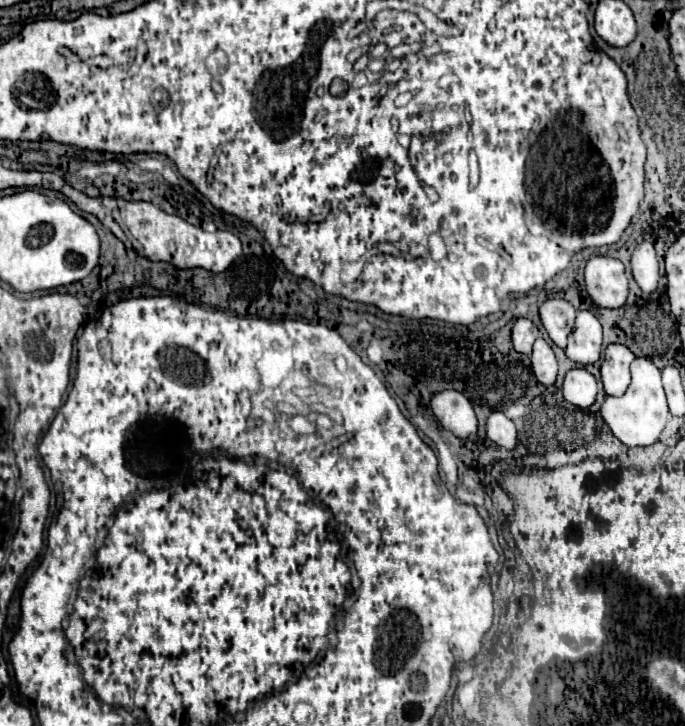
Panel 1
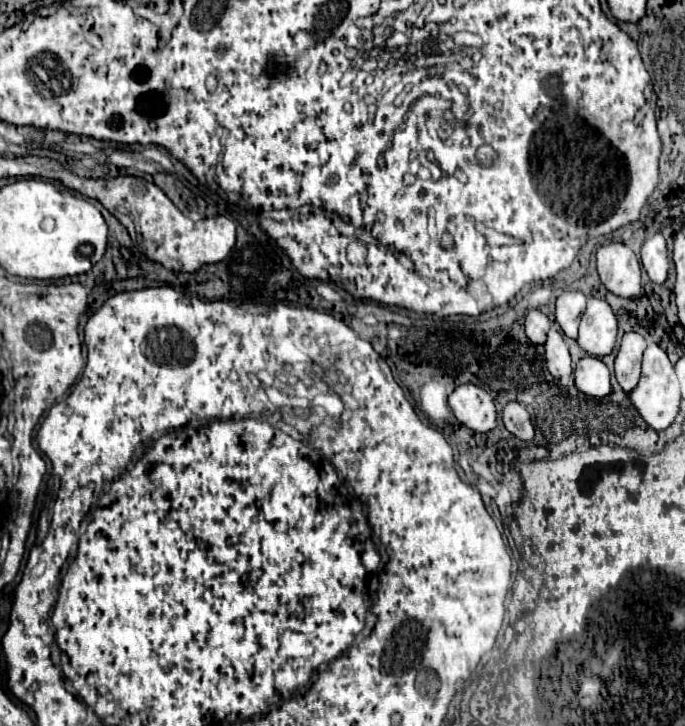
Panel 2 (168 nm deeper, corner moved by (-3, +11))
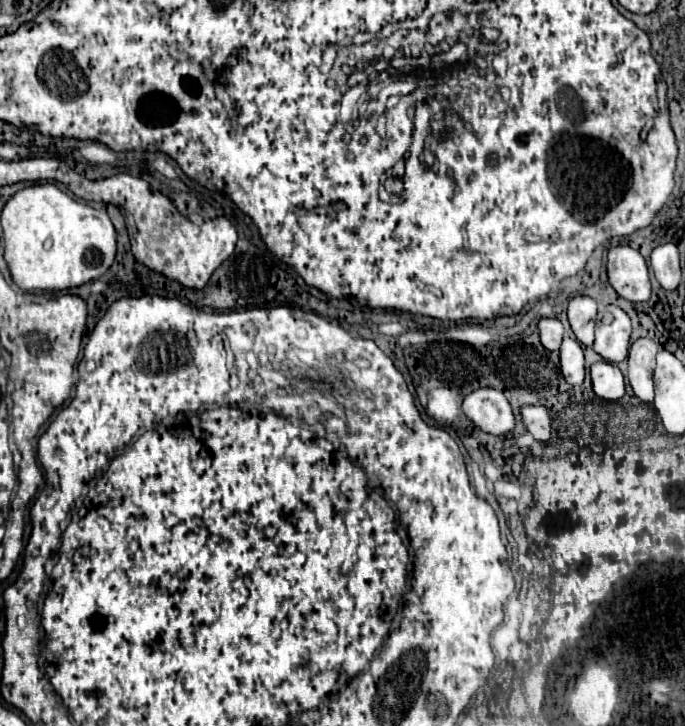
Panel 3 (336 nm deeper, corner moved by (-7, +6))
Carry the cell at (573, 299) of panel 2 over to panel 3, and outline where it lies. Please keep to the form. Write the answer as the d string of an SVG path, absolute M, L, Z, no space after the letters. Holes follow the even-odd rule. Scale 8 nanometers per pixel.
M575 296L569 302L567 314L569 314L571 330L573 330L575 338L585 346L591 346L593 340L595 340L593 330L595 330L597 308L599 308L599 304L589 296Z

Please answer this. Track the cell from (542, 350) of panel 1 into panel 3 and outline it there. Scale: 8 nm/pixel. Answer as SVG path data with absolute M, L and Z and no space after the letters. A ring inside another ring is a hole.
M565 336L561 346L561 374L571 386L581 386L585 380L585 358L583 348L575 338Z

